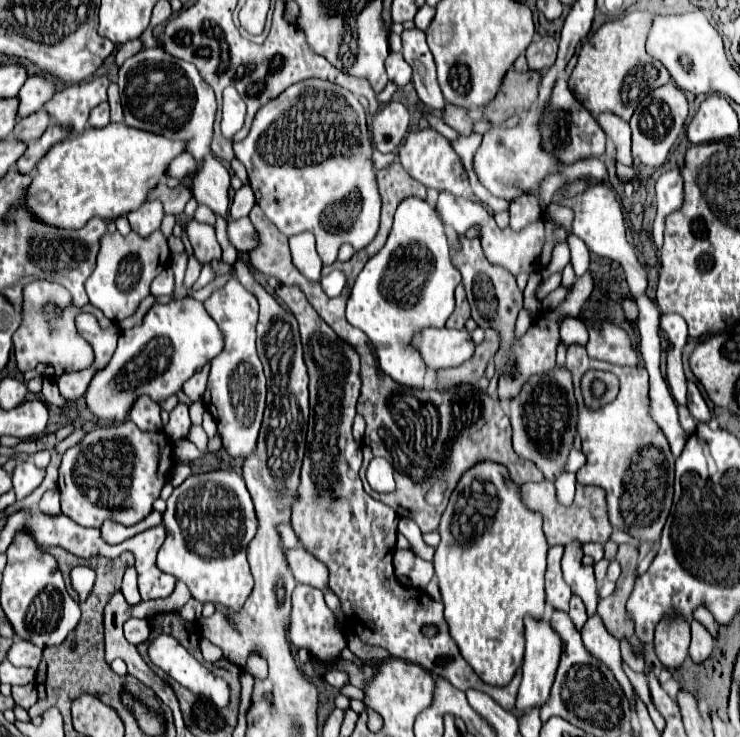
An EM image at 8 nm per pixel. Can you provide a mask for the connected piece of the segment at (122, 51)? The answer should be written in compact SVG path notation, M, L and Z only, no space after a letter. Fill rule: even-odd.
M140 39L124 43L124 45L118 49L118 53L116 53L116 65L122 65L122 63L124 63L128 57L136 55L140 49L142 49L142 43L140 43Z

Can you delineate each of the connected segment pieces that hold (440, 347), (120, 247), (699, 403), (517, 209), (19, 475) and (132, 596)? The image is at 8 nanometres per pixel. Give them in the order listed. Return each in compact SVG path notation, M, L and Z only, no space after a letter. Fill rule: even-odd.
M426 327L414 335L410 345L422 355L426 367L430 369L462 365L474 353L474 341L466 329Z
M118 231L102 235L96 269L86 281L86 293L90 297L90 303L102 309L102 313L112 323L120 323L122 319L132 317L140 301L150 293L150 283L162 267L160 255L162 261L166 261L164 253L168 253L168 243L160 231L154 231L150 237L140 237L134 231L130 231L126 237Z
M691 380L687 381L687 407L692 413L692 417L698 423L708 423L710 421L710 409L703 398L697 384Z
M522 195L510 203L510 227L522 229L526 223L534 221L542 213L544 205L534 195Z
M32 461L26 463L18 463L14 469L14 491L18 501L24 499L26 495L30 495L44 479L44 469L36 467Z
M128 567L126 573L124 573L122 593L124 593L124 597L126 597L126 601L128 601L130 605L140 603L140 593L138 593L138 587L136 587L136 569L134 569L134 567Z

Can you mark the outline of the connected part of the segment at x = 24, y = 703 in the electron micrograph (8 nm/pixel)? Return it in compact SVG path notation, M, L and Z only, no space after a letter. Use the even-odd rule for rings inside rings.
M28 683L28 685L24 685L24 687L12 687L12 697L14 697L14 701L16 701L16 705L20 705L20 707L24 707L24 709L30 709L34 703L36 703L36 699L38 699L38 695L36 695L36 687L32 685L32 683Z

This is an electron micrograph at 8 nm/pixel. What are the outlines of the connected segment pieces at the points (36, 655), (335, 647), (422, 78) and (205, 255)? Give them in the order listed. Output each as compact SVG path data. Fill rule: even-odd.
M16 639L8 651L8 661L16 667L32 667L36 669L42 661L42 649L32 645L30 641Z
M298 585L294 589L292 615L290 615L290 627L288 627L288 639L294 647L310 649L310 653L324 663L338 659L340 651L346 647L346 637L336 629L334 621L336 621L336 615L326 607L322 591L310 585Z
M410 29L402 33L402 53L404 59L408 61L408 65L412 67L412 83L414 89L418 93L418 97L430 105L432 109L442 111L444 107L444 95L440 91L438 79L436 79L436 65L434 65L434 57L428 49L426 43L426 35L420 29Z
M190 219L190 223L186 225L186 231L188 231L188 239L194 247L194 255L202 265L206 265L214 259L218 261L222 257L222 249L216 241L212 225L198 223L196 219Z

